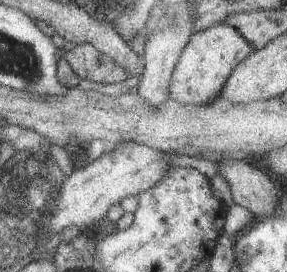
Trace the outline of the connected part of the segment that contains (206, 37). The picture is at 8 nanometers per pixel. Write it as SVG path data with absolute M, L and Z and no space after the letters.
M225 23L193 31L174 64L167 87L168 98L188 105L204 105L215 100L233 69L253 51L241 34Z

